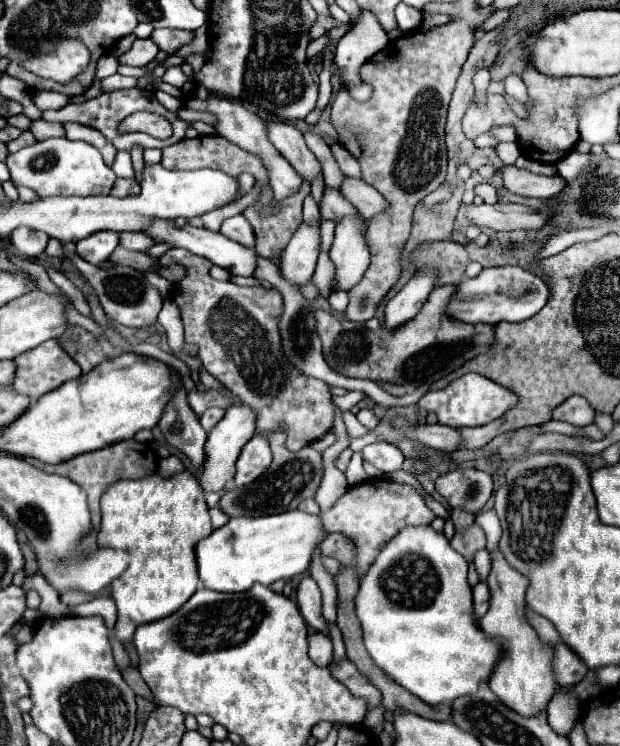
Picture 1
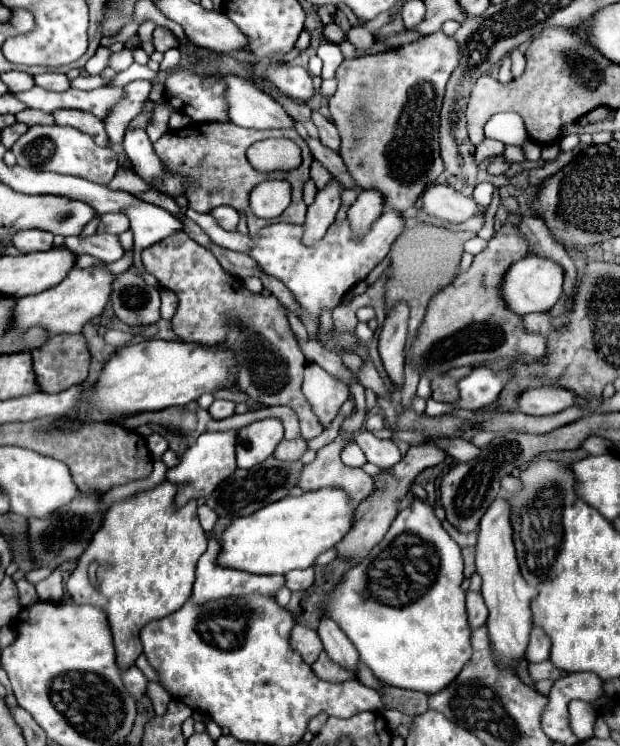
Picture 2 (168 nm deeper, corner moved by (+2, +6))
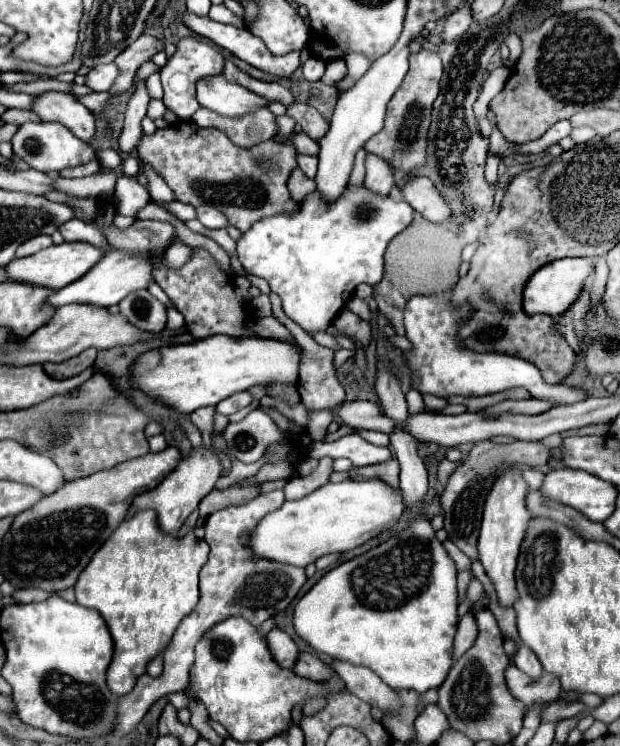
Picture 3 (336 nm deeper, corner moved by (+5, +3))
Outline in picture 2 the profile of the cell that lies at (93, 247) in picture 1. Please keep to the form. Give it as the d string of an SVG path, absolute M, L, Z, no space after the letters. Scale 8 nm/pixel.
M109 213L109 215L101 215L101 223L99 223L99 231L105 233L123 233L129 229L129 219L127 217L121 217L121 213Z

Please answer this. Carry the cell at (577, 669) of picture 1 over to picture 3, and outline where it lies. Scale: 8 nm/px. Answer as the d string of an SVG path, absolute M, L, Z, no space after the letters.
M512 662L508 664L506 672L506 686L510 694L524 704L524 714L530 710L534 704L552 704L554 700L560 698L562 688L554 676L542 676L540 680L530 680L526 674L522 674Z

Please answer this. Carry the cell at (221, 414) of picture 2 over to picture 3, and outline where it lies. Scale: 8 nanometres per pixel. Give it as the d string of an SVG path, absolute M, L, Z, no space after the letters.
M238 392L238 394L232 394L230 398L222 400L222 402L216 406L216 410L218 410L220 414L224 414L224 416L230 416L230 414L234 414L234 412L246 408L252 400L254 400L254 398L252 398L250 392Z

